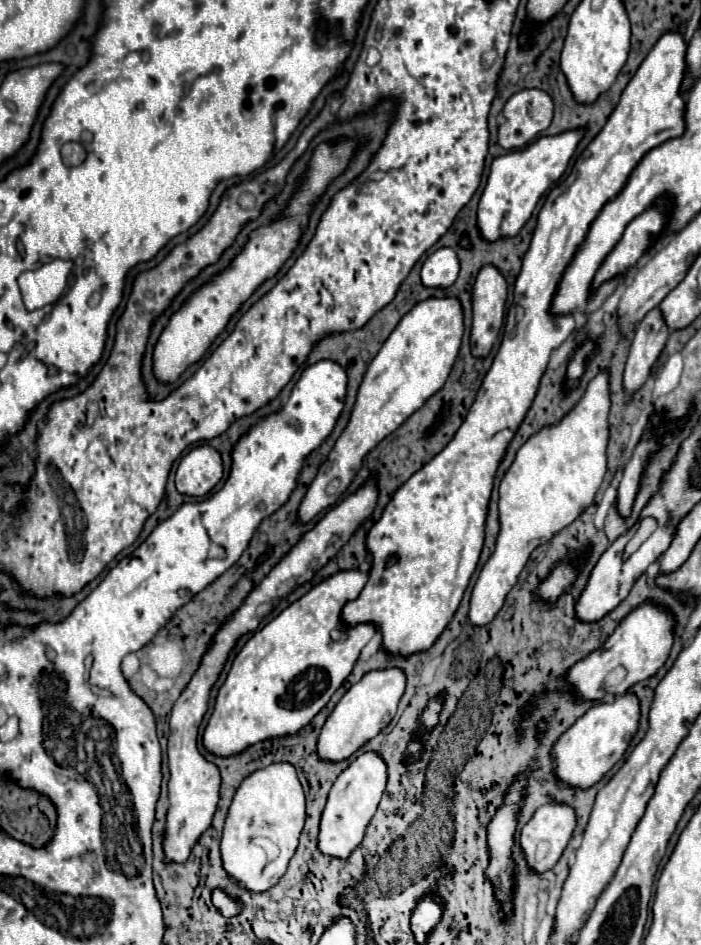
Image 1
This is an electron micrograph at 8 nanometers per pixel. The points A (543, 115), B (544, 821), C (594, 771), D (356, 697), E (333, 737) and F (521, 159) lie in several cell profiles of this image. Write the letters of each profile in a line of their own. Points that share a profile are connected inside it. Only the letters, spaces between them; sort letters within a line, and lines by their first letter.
A
B
C
D E
F

